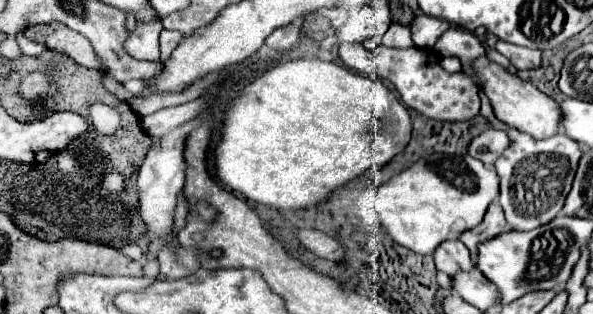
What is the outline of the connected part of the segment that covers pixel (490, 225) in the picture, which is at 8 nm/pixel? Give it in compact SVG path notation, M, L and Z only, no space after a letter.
M491 202L489 208L487 208L487 212L485 212L483 222L477 224L475 228L469 228L469 232L463 232L459 240L473 254L473 252L477 252L477 244L479 242L485 242L485 240L497 236L505 228L507 228L507 222L505 222L505 216L503 216L503 208L497 202Z

